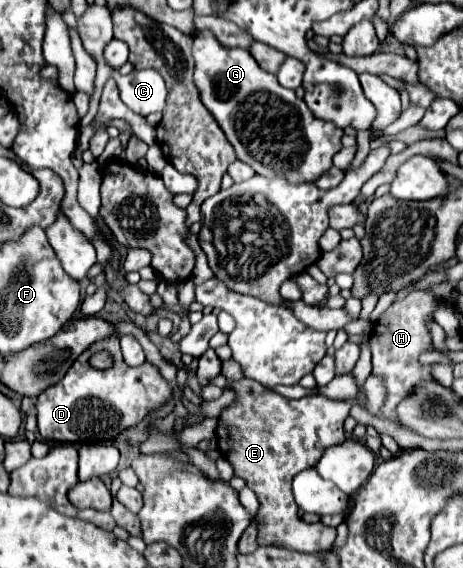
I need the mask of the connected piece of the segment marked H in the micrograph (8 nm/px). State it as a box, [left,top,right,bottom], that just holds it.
[372,290,436,418]

